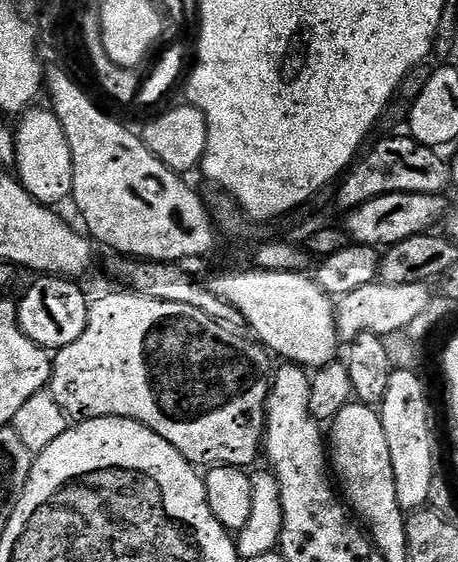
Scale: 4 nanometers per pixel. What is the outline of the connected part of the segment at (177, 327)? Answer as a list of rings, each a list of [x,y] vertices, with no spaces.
[[[119,289],[116,295],[103,295],[96,303],[94,300],[87,308],[85,333],[81,333],[81,337],[77,337],[77,341],[73,341],[73,345],[65,345],[59,351],[54,352],[49,390],[57,401],[57,405],[61,405],[68,420],[82,421],[84,419],[104,419],[105,417],[132,419],[145,425],[165,441],[169,441],[169,445],[177,448],[196,468],[237,467],[247,469],[252,466],[250,463],[258,455],[260,458],[263,451],[263,436],[267,429],[267,398],[271,392],[272,381],[269,367],[267,371],[267,359],[269,360],[268,352],[258,342],[243,335],[229,333],[229,329],[217,325],[217,321],[213,321],[205,313],[201,313],[201,309],[193,309],[189,305],[181,305],[173,301],[161,301],[148,295],[137,295],[130,289]]]

